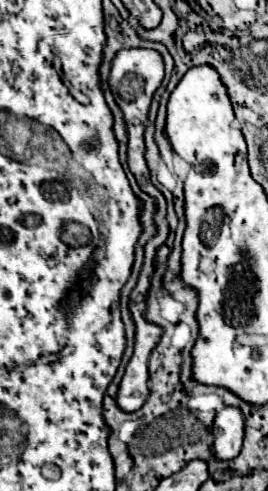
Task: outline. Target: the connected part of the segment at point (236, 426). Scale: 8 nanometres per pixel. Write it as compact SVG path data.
M224 407L214 417L212 453L220 461L234 459L244 439L244 417L238 407Z

